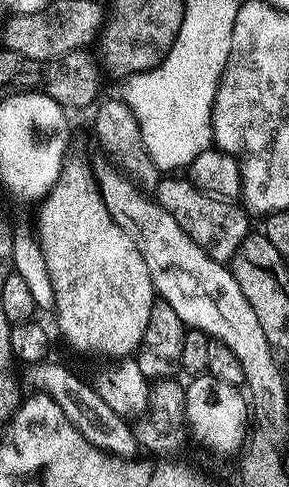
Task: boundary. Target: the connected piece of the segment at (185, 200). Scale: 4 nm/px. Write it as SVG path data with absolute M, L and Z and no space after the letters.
M178 177L159 178L156 201L165 211L172 213L172 217L176 217L176 225L180 225L180 229L184 229L184 233L188 233L188 237L192 237L192 241L196 241L196 245L200 245L200 249L208 253L208 257L218 263L229 264L236 249L240 249L251 230L245 213L237 207L237 202L202 191L195 183L190 182L189 178L174 178Z

